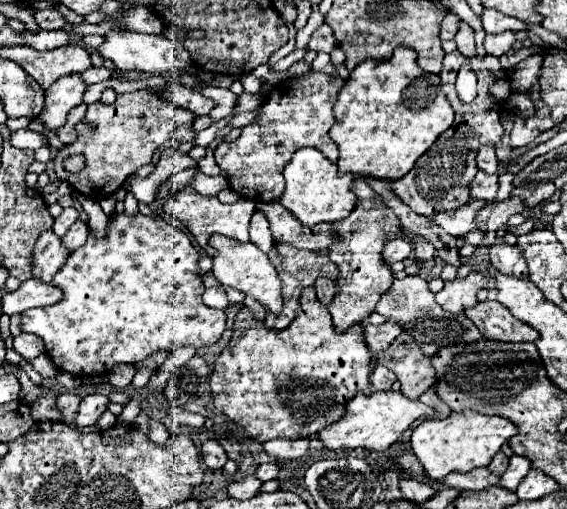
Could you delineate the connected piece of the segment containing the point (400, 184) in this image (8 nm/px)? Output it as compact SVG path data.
M460 51L448 53L444 57L444 67L440 71L442 91L456 113L454 125L446 133L442 133L442 137L438 137L438 141L418 159L418 165L414 165L414 169L406 177L392 181L392 193L396 197L400 197L410 209L414 209L418 215L424 215L424 217L432 217L434 213L448 211L448 209L458 209L464 203L468 203L470 201L468 183L478 173L478 167L476 167L478 147L482 143L498 143L502 139L502 123L500 123L502 105L488 91L498 81L508 83L506 73L500 67L498 57L488 55L484 59L480 59L480 57L470 59L470 67L476 71L476 77L478 77L478 95L472 103L462 103L456 95L454 81L456 81L460 65L464 61L466 61L466 57L460 55Z

